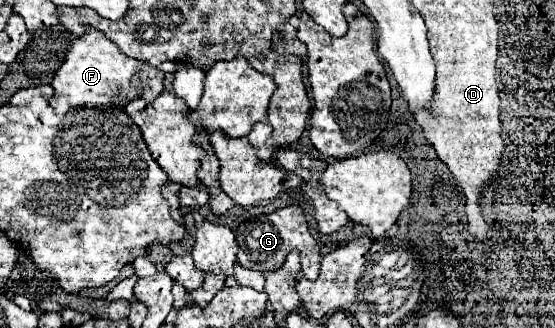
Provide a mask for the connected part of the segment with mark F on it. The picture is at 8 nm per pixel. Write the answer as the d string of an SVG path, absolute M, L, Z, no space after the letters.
M85 27L85 33L73 41L51 81L53 97L49 99L49 105L59 115L65 115L69 109L83 107L125 107L129 101L139 97L153 101L163 91L163 77L165 73L157 67L123 55L101 31Z

